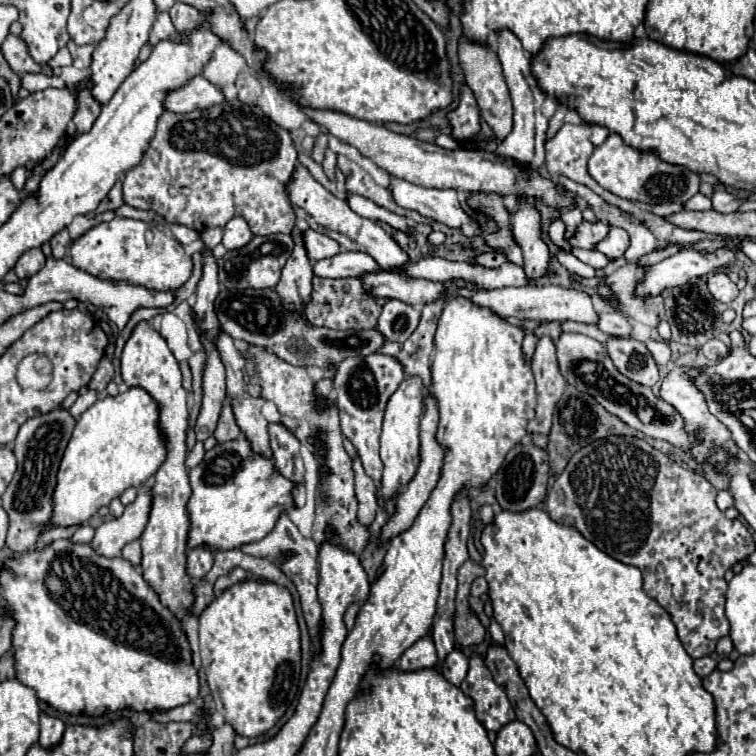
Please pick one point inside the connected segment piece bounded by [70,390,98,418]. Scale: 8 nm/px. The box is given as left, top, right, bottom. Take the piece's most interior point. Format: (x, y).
(86, 400)

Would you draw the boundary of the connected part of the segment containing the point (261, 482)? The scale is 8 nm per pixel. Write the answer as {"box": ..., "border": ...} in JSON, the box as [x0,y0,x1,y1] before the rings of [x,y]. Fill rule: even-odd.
{"box":[188,438,296,550],"border":[[[246,438],[228,440],[208,450],[204,460],[190,470],[190,486],[192,486],[192,496],[188,502],[188,514],[192,518],[192,526],[190,526],[188,546],[208,544],[212,550],[230,550],[248,542],[262,540],[274,528],[280,514],[296,508],[292,498],[292,488],[294,488],[292,480],[284,478],[270,458],[252,452]]]}

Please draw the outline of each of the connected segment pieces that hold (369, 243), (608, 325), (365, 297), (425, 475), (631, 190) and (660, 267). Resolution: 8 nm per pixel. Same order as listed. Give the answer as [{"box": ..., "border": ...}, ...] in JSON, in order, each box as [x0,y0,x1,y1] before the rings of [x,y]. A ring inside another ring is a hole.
[{"box":[286,164,408,272],"border":[[[296,164],[296,172],[292,172],[292,180],[288,182],[286,192],[288,192],[288,200],[290,200],[298,220],[306,222],[316,232],[334,238],[344,250],[360,250],[360,252],[370,254],[380,264],[380,268],[386,272],[408,262],[406,252],[392,240],[392,236],[388,236],[382,230],[380,224],[376,224],[374,220],[366,220],[366,218],[358,216],[356,212],[352,212],[344,200],[336,198],[320,182],[316,182],[314,176],[302,164]]]},{"box":[598,312,632,336],"border":[[[600,312],[598,314],[600,320],[598,320],[598,328],[604,332],[604,334],[610,334],[610,336],[628,336],[630,330],[632,330],[632,324],[630,320],[622,314],[622,312]]]},{"box":[304,276,382,330],"border":[[[320,276],[312,278],[312,296],[304,306],[304,316],[314,326],[326,326],[334,330],[366,330],[376,328],[382,306],[378,300],[364,292],[360,278],[344,278],[344,280],[324,280]]]},{"box":[382,398,444,542],"border":[[[426,398],[424,406],[426,406],[426,410],[424,410],[424,416],[422,416],[422,422],[420,422],[420,464],[418,464],[418,470],[416,470],[414,478],[400,492],[400,496],[396,500],[396,512],[388,518],[386,526],[382,528],[382,542],[388,542],[392,536],[396,536],[396,534],[400,534],[400,532],[404,532],[404,530],[410,528],[410,524],[418,516],[420,508],[426,504],[432,488],[440,480],[442,460],[444,460],[444,448],[434,438],[436,436],[436,428],[438,428],[438,410],[436,410],[438,406],[436,406],[434,398]]]},{"box":[588,132,700,204],"border":[[[614,132],[600,146],[594,148],[588,160],[588,172],[602,188],[610,190],[612,194],[644,204],[662,204],[662,202],[684,204],[698,192],[700,186],[700,178],[696,172],[660,160],[654,150],[648,152],[636,150],[624,144],[624,140]]]},{"box":[638,248,736,296],"border":[[[684,248],[662,262],[650,266],[644,274],[642,284],[638,284],[638,296],[656,296],[664,288],[682,286],[694,278],[714,272],[724,266],[732,266],[736,252],[730,248],[718,248],[714,252],[700,252],[694,248]]]}]

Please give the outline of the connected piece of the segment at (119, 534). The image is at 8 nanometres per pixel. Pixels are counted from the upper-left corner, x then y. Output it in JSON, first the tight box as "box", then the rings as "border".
{"box":[90,486,152,558],"border":[[[142,486],[138,490],[136,500],[124,508],[124,514],[120,518],[112,518],[96,530],[96,536],[90,546],[106,558],[120,556],[124,544],[142,536],[148,524],[150,506],[152,506],[152,488]]]}

